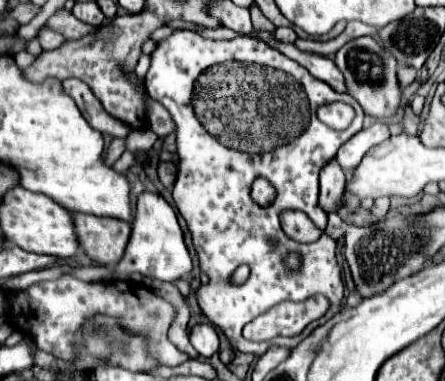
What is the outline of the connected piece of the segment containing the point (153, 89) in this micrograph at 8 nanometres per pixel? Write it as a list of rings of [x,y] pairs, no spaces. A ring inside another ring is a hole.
[[[190,30],[173,31],[169,37],[157,43],[157,49],[151,53],[151,67],[143,83],[145,83],[147,95],[159,101],[169,111],[175,123],[179,171],[173,185],[173,201],[187,221],[187,227],[193,237],[193,245],[199,255],[201,271],[209,277],[209,283],[202,284],[201,289],[197,291],[199,307],[209,317],[209,321],[215,323],[227,335],[231,347],[243,353],[263,355],[269,349],[269,345],[285,345],[285,347],[299,345],[317,325],[325,323],[341,310],[345,285],[343,285],[342,271],[335,255],[335,239],[323,233],[321,239],[315,243],[297,243],[283,233],[279,225],[279,213],[285,209],[299,209],[307,213],[309,219],[315,225],[319,225],[321,231],[325,231],[327,213],[317,203],[319,171],[335,157],[337,149],[347,139],[351,139],[355,133],[363,129],[361,105],[347,93],[337,93],[327,83],[313,79],[313,75],[309,75],[305,67],[281,55],[279,51],[267,47],[259,39],[235,37],[229,41],[215,41],[215,39],[205,39],[199,33]],[[225,61],[241,61],[241,63],[257,63],[263,67],[273,67],[273,69],[285,71],[297,83],[301,83],[301,89],[305,93],[301,99],[305,101],[301,101],[301,107],[297,105],[297,139],[269,153],[249,155],[235,149],[227,149],[219,141],[207,135],[207,131],[197,121],[191,109],[193,81],[207,67],[225,63]],[[327,99],[339,99],[343,103],[349,103],[355,109],[355,119],[347,129],[337,131],[317,119],[317,109],[325,105]],[[305,105],[309,105],[309,123],[303,129]],[[257,177],[269,179],[277,189],[275,203],[269,207],[259,207],[249,197],[251,183]],[[289,251],[297,251],[303,257],[301,269],[295,273],[287,273],[281,263],[283,255]],[[243,263],[251,267],[251,275],[245,283],[233,285],[231,275]],[[313,295],[325,295],[331,307],[323,319],[311,323],[301,334],[295,337],[274,338],[261,343],[247,341],[241,335],[243,327],[249,321],[269,311],[273,305],[281,301],[307,301]]]

